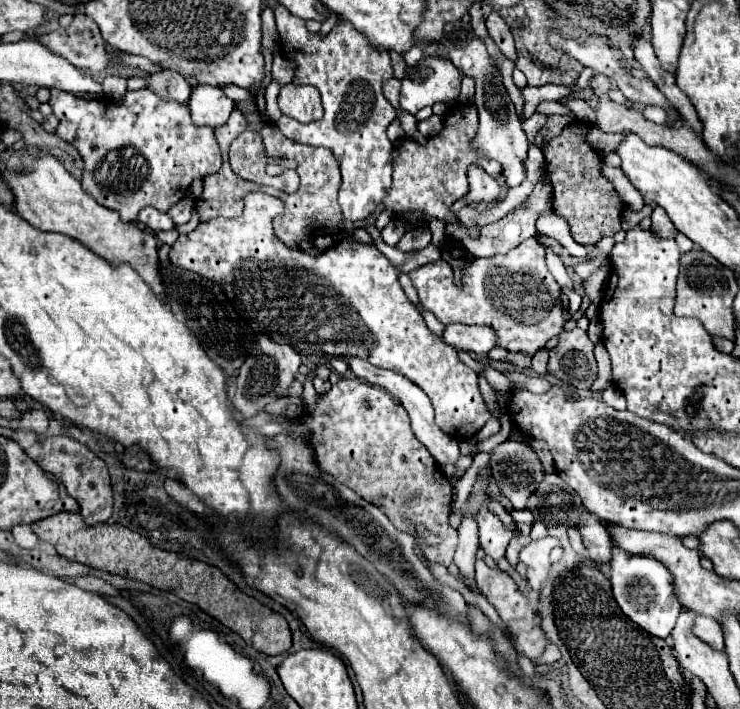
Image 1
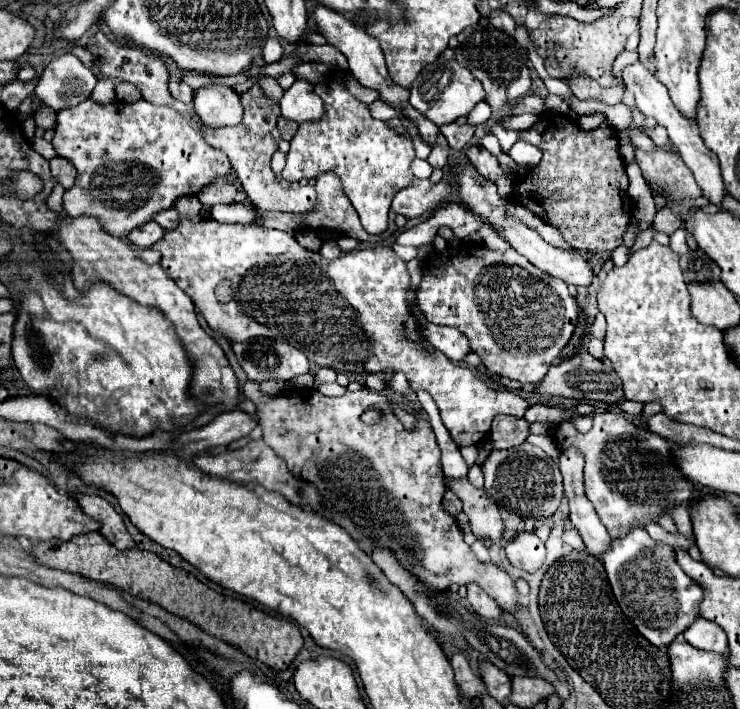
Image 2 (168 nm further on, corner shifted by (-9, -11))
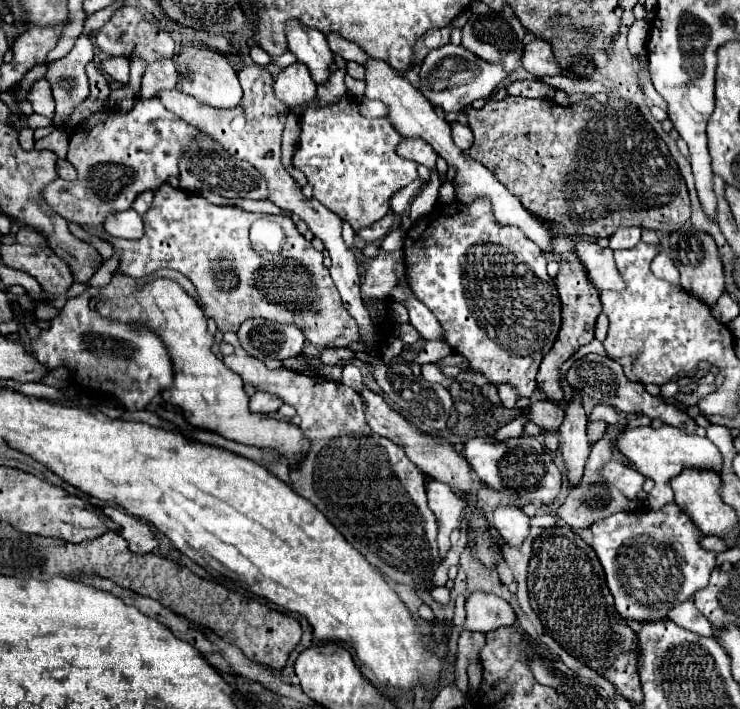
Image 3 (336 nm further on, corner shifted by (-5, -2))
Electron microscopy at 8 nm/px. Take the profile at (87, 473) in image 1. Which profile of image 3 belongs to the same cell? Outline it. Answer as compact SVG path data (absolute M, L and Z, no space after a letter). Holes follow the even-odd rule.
M105 507L103 513L109 519L113 519L117 525L121 525L121 537L129 541L129 549L133 553L145 555L145 553L153 553L155 549L159 549L159 541L145 521L139 521L137 517L125 511L119 511L115 507Z

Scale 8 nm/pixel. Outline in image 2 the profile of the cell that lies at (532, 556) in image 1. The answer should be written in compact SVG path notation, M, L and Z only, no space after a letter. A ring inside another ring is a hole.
M519 532L505 552L509 562L525 572L537 572L545 564L545 544L533 532Z

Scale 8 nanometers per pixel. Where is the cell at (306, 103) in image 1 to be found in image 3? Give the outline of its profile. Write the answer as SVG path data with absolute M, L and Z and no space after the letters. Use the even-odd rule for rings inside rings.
M297 61L279 71L273 83L273 89L275 89L275 95L287 107L297 107L315 99L317 83L311 79L311 73L307 71L307 67Z

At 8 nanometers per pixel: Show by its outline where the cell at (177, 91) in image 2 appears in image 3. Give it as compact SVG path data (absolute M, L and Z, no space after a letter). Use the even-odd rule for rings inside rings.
M171 59L159 61L159 63L149 63L145 73L143 73L143 83L141 83L141 99L155 97L163 89L175 89L177 87L177 69Z

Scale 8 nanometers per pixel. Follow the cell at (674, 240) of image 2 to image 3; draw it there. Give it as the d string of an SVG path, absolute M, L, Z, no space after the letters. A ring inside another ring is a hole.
M667 237L661 241L661 247L663 247L663 251L653 259L651 271L653 271L659 279L665 279L665 281L675 283L677 287L681 287L681 283L679 283L679 271L677 271L677 267L673 265L673 261L669 259L669 253L665 251L665 249L667 249Z

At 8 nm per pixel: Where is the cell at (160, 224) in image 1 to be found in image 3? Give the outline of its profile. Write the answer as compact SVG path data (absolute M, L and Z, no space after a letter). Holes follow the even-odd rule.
M133 209L121 211L119 215L111 215L103 221L103 227L109 235L121 239L137 239L143 235L143 219Z

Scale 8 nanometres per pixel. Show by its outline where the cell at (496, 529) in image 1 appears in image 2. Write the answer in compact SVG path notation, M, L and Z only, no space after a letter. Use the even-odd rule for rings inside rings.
M467 478L459 482L447 482L447 488L451 488L461 498L463 512L469 518L471 532L477 538L487 538L493 544L499 544L503 540L505 524L495 502L485 498L485 494L477 490Z

